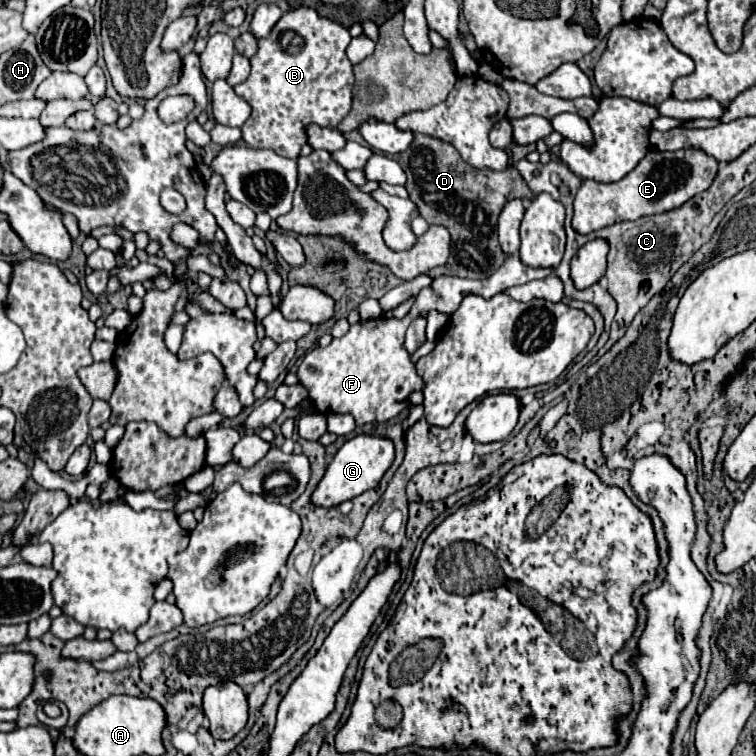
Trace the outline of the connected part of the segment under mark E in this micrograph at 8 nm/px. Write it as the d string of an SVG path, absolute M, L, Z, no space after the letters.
M682 148L674 152L650 150L646 158L642 158L642 162L618 182L604 184L596 180L584 180L574 200L572 226L580 234L590 234L616 222L668 212L682 206L692 196L708 190L716 174L718 162L700 148Z

